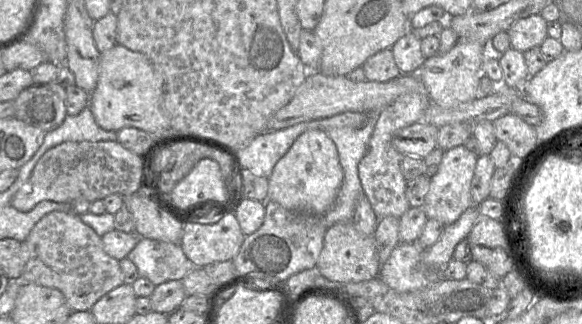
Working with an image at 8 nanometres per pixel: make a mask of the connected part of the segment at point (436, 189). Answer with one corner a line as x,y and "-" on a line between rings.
459,145
444,152
437,173
431,177
430,188
422,209
429,219
435,219
444,225
455,222
468,208
473,206
471,182
477,162
477,156
464,145

